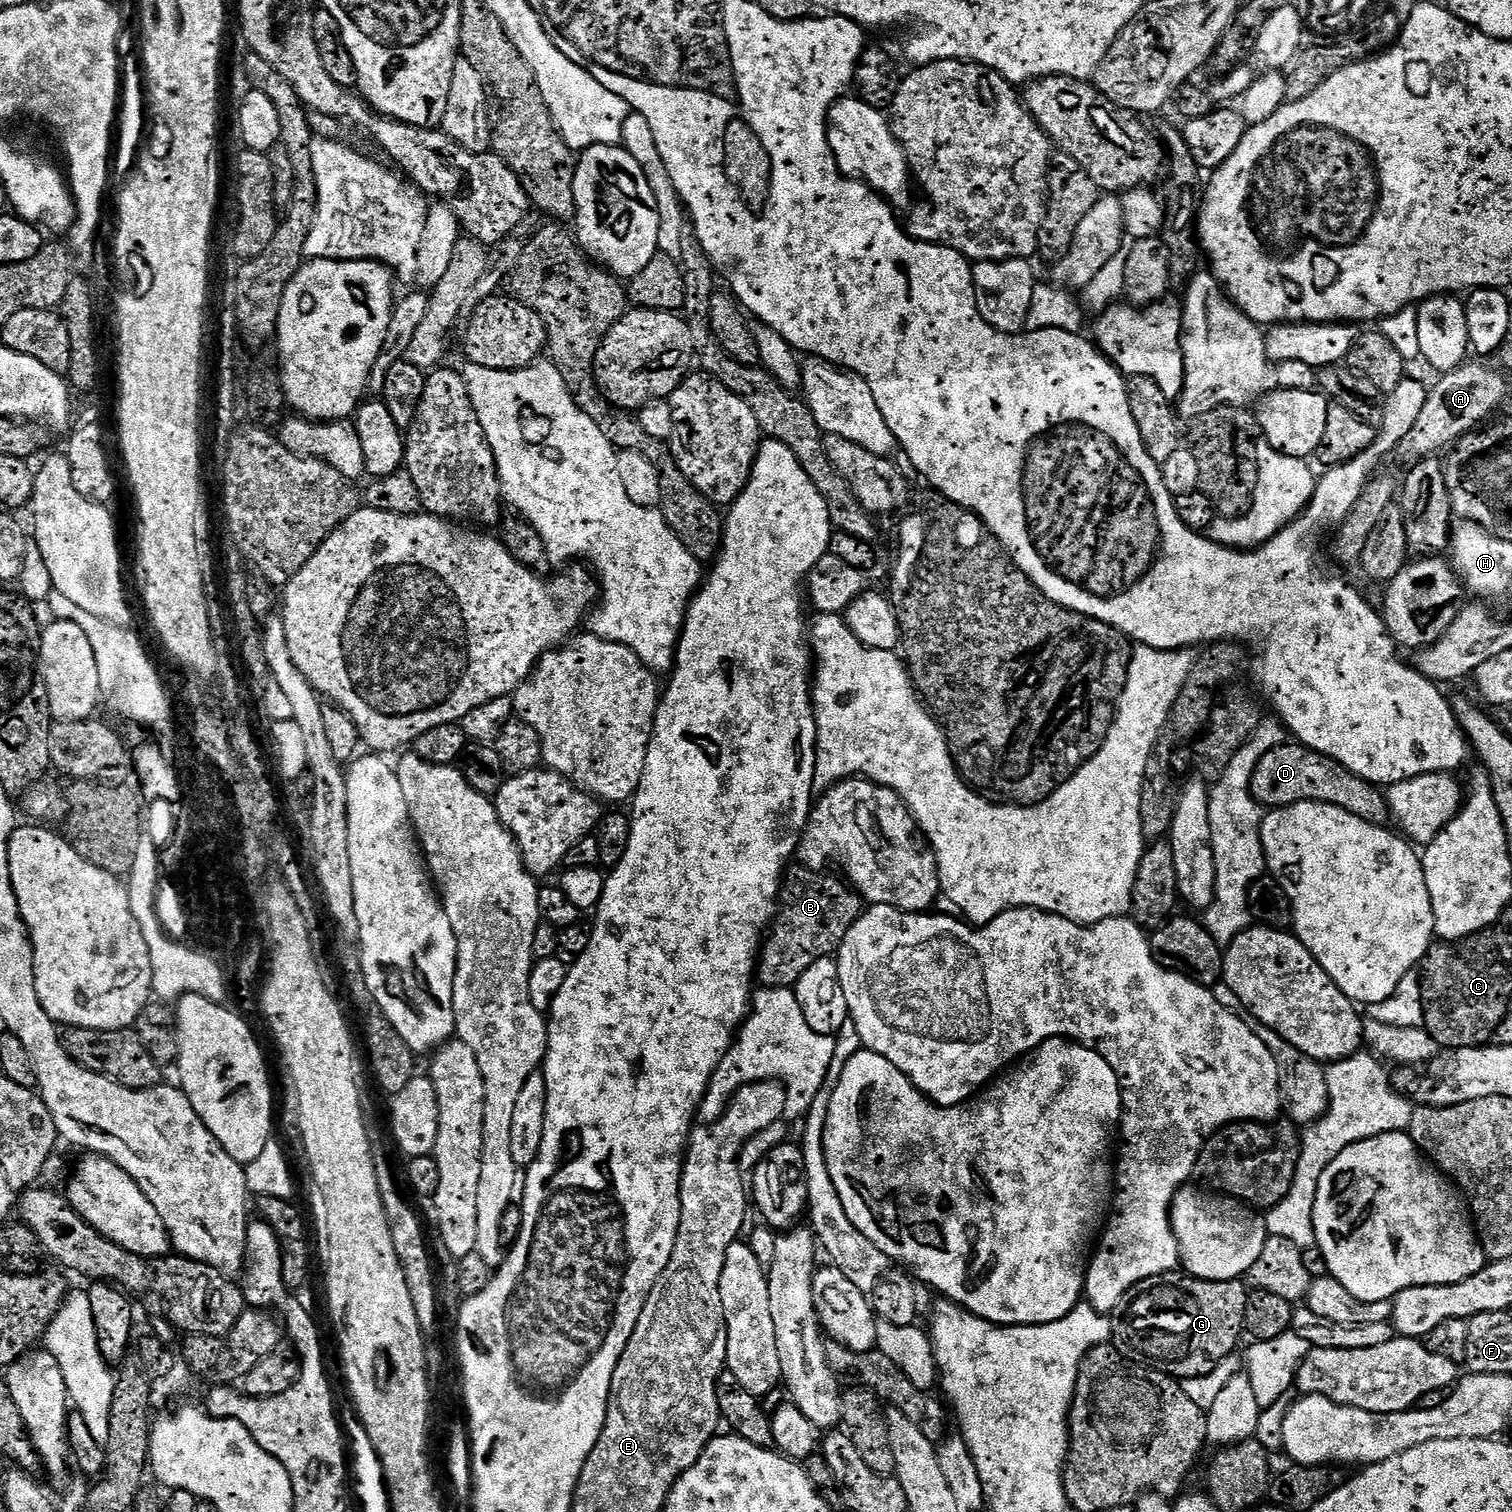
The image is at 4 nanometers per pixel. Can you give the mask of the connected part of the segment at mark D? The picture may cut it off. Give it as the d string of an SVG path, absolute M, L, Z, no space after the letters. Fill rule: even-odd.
M1286 742L1270 750L1270 754L1266 754L1262 762L1258 762L1252 779L1252 797L1268 810L1317 800L1323 804L1338 806L1371 824L1384 826L1390 820L1388 801L1377 785L1358 778L1358 774L1346 770L1346 766L1334 762L1330 757L1312 752L1303 744L1295 742Z

